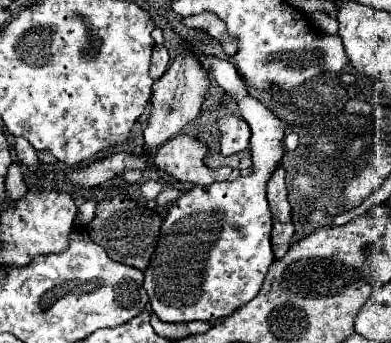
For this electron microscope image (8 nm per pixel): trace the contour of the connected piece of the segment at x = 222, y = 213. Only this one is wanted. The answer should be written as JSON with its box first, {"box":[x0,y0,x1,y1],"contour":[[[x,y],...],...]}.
{"box":[144,53,286,323],"contour":[[[198,53],[198,59],[204,69],[216,75],[218,85],[236,99],[240,115],[250,125],[254,173],[236,181],[196,185],[168,209],[154,257],[144,271],[144,289],[150,295],[150,307],[166,323],[204,319],[218,323],[254,299],[262,287],[268,267],[274,261],[270,247],[272,213],[266,201],[266,183],[282,161],[282,137],[286,123],[246,91],[230,61],[204,53]]]}

